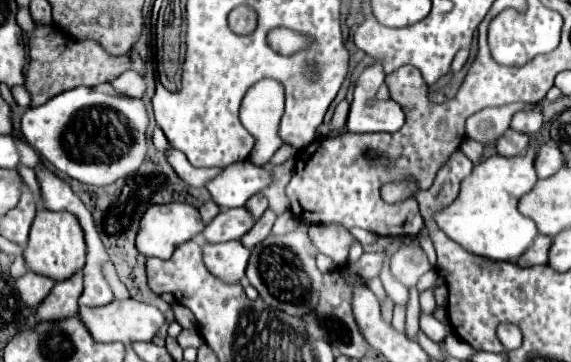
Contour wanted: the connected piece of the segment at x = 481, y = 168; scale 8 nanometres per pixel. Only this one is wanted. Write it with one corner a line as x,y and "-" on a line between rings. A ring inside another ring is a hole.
528,148
526,154
516,158
504,158
494,154
474,166
474,172
462,182
458,198
440,214
436,214
436,224
442,232
470,232
470,244
478,244
478,256
490,260
510,260
516,262
538,236
536,224
518,212
518,200
528,194
536,182
536,148

